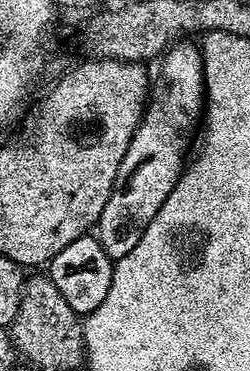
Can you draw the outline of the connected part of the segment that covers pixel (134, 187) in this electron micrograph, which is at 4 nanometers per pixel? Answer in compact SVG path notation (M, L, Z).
M180 40L172 43L162 55L159 88L152 93L145 115L136 128L123 162L116 172L111 197L93 227L93 234L103 250L115 262L139 242L151 218L163 206L185 168L185 144L182 126L198 127L207 104L205 64L196 43Z

